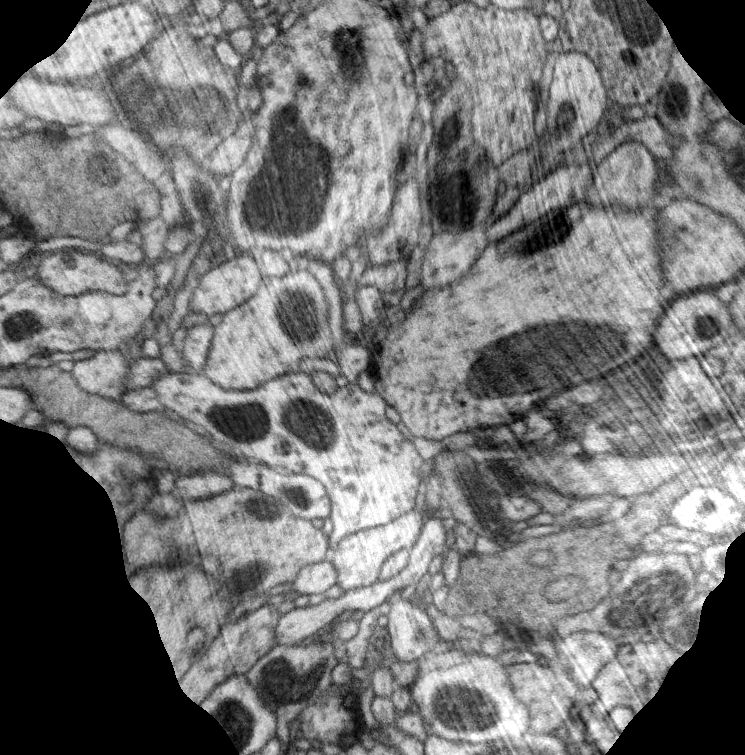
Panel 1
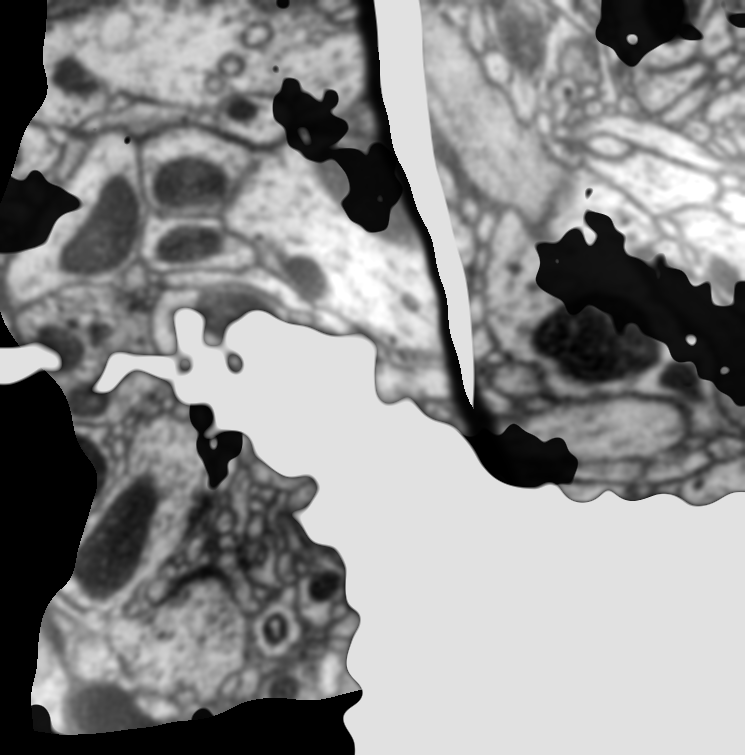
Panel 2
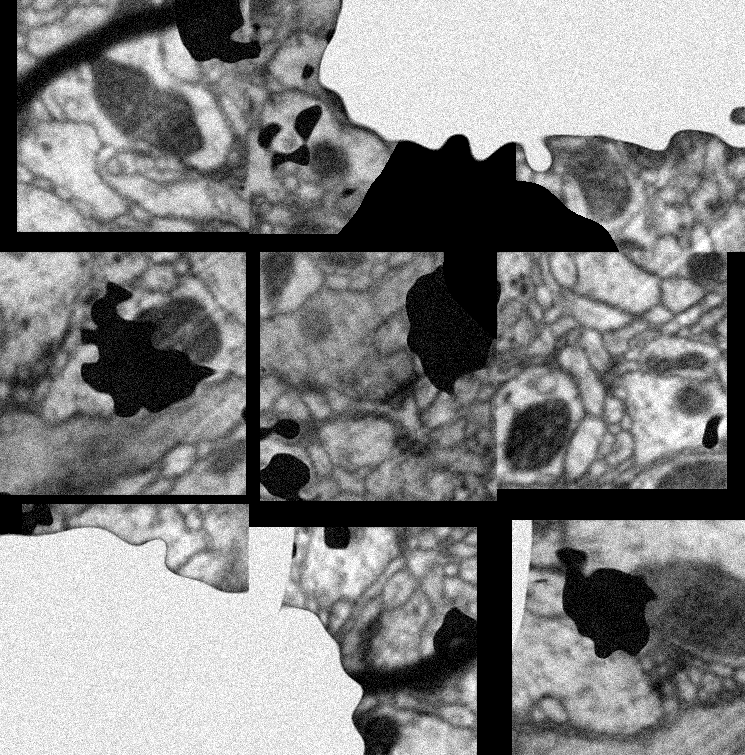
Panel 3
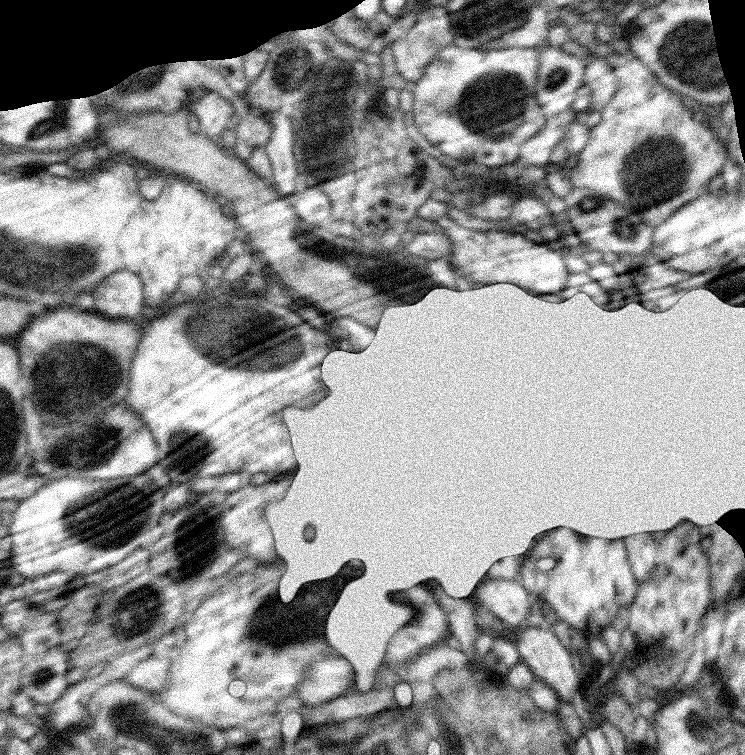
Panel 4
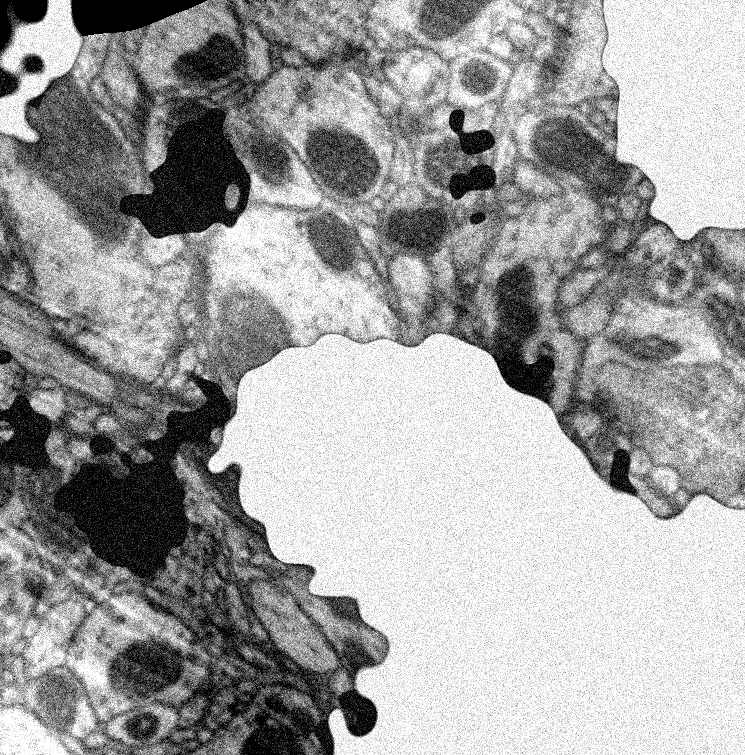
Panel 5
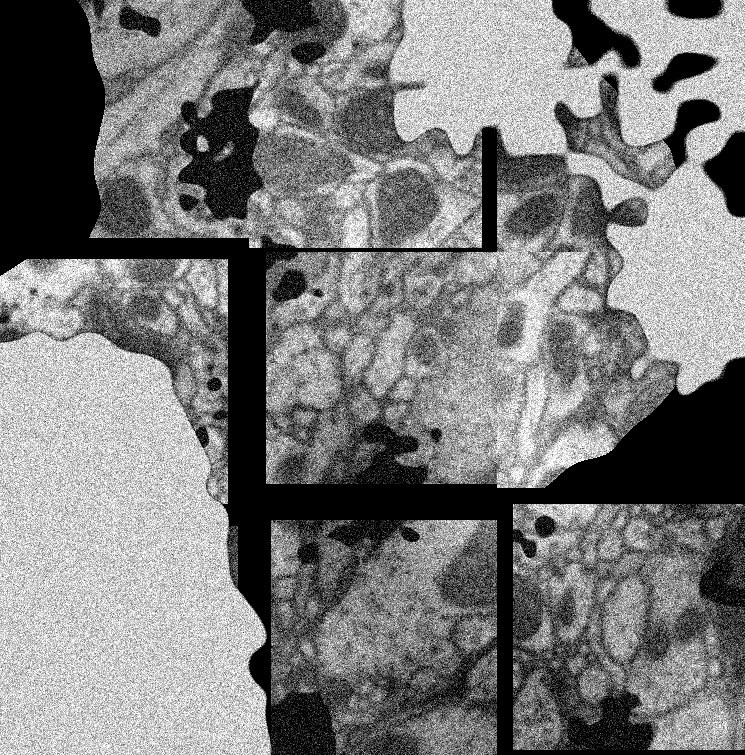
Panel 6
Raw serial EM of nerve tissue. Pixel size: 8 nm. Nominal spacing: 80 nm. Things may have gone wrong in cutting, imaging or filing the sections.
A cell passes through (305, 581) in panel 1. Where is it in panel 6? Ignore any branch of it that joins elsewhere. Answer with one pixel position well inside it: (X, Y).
(594, 685)

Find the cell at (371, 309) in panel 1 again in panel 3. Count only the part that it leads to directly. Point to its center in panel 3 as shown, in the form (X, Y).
(59, 152)

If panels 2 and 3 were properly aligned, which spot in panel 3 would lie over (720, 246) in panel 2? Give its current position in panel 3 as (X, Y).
(228, 480)

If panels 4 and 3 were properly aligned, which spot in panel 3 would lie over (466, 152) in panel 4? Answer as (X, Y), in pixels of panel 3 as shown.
(542, 376)

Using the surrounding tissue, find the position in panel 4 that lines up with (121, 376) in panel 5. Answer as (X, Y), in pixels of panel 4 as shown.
(216, 199)

